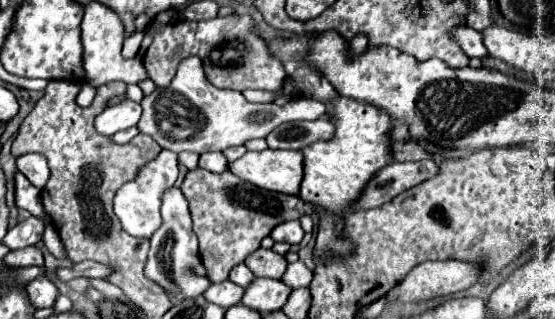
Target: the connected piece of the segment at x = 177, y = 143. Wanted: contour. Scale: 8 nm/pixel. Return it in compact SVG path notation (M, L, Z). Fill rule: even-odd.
M189 56L181 62L173 84L167 88L155 88L151 96L141 100L143 116L137 128L143 134L153 136L153 140L171 152L209 152L227 150L231 146L241 146L253 138L265 138L277 126L295 120L317 120L327 108L315 100L293 100L285 106L277 104L251 104L237 90L219 90L209 80L205 80L201 60Z

